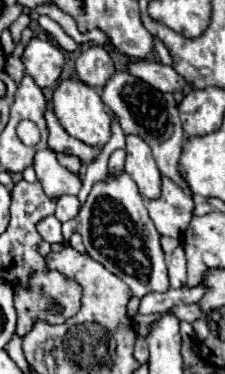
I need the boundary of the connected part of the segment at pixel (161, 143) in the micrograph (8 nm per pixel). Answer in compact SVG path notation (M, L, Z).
M114 72L108 84L104 86L102 100L120 118L124 134L138 134L148 142L148 146L152 148L152 156L160 168L160 174L172 178L186 190L186 184L178 172L178 158L184 144L184 130L178 110L166 110L166 100L162 92L152 88L150 84L144 84L142 80L136 80L128 72Z

